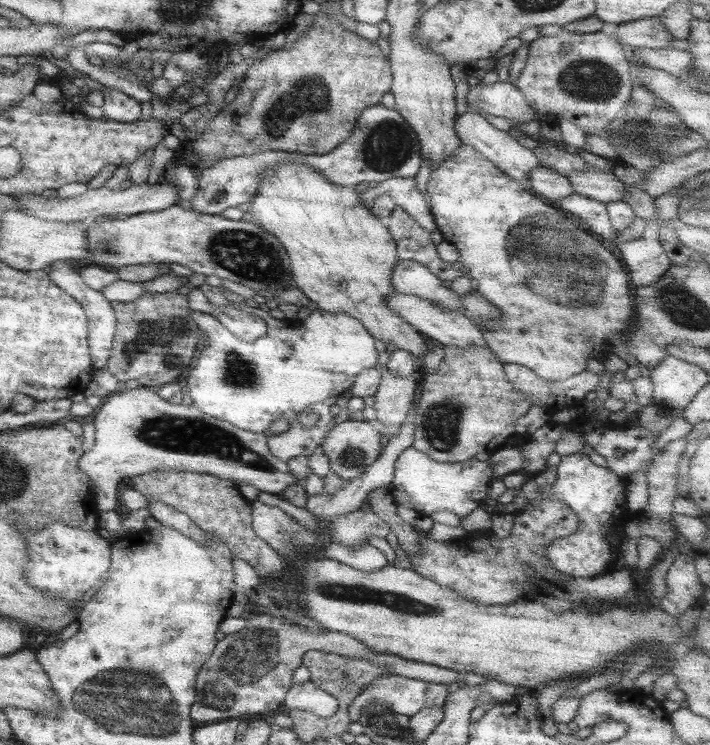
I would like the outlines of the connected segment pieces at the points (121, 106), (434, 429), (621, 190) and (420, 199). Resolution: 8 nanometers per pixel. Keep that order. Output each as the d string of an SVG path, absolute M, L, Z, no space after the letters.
M116 89L101 91L104 95L103 116L108 120L132 123L141 118L140 102Z
M472 345L470 349L444 347L444 357L439 369L434 374L421 377L416 399L414 442L411 447L442 463L461 463L474 459L479 452L495 453L514 435L516 420L522 418L532 406L506 378L503 362L488 348L476 345Z
M592 166L567 176L577 195L587 196L592 200L608 204L622 201L627 193L627 186L616 178L613 172L604 172Z
M392 177L371 185L362 191L359 198L366 204L380 195L389 196L404 212L407 212L421 225L432 232L437 226L424 195L418 190L413 178Z

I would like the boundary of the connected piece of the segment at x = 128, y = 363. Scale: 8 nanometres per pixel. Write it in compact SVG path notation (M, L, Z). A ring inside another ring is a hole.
M178 291L165 294L147 292L138 300L130 303L114 302L111 306L116 316L117 327L109 360L105 366L106 371L115 376L122 385L128 380L138 380L141 386L149 388L174 383L181 374L186 374L192 366L202 342L202 333L198 330L194 319L190 317L187 296L178 294Z

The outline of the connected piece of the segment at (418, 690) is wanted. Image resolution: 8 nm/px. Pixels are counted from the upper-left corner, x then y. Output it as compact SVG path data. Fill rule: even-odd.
M394 674L377 676L376 679L352 700L348 707L348 714L351 722L356 722L364 706L368 706L370 703L376 703L384 706L384 708L390 710L390 712L411 717L425 708L432 708L433 706L438 708L443 707L447 694L446 684L426 682Z

